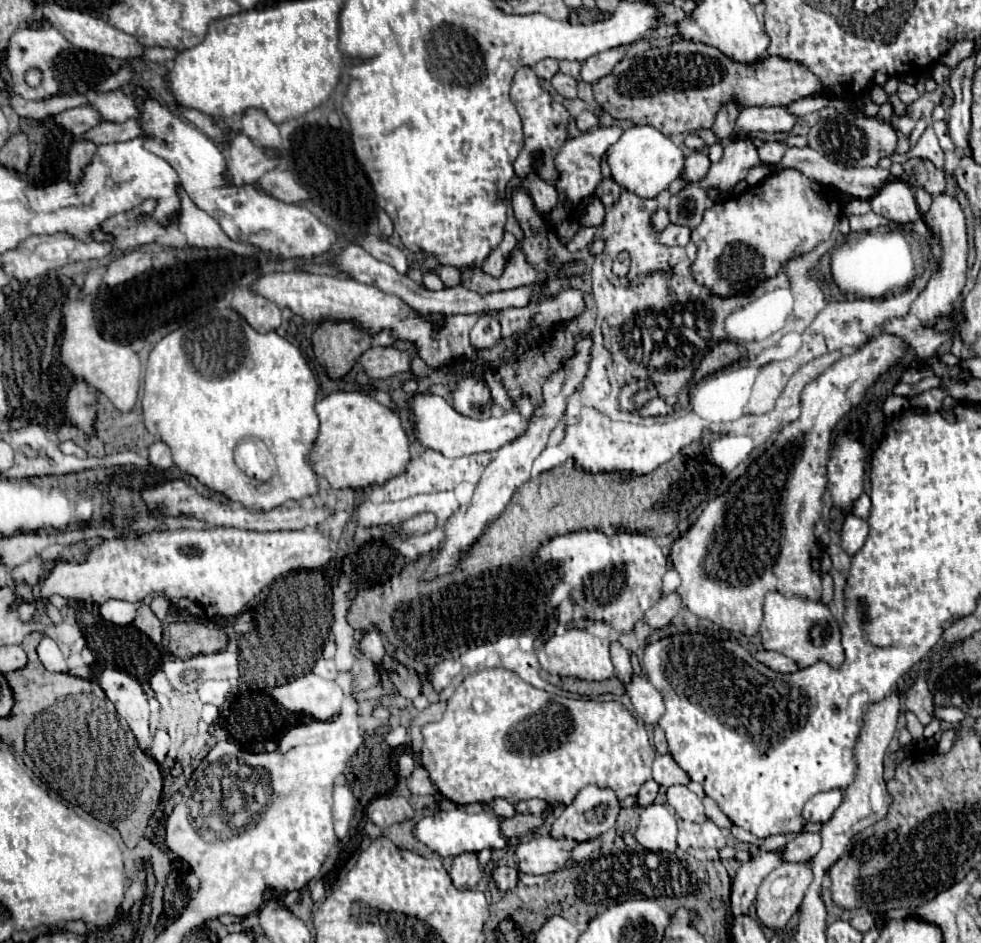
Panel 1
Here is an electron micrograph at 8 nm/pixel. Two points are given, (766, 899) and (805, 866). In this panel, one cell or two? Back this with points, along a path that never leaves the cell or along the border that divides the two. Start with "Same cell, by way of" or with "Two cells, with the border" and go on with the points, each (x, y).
Same cell, by way of (767, 884), (777, 872)

